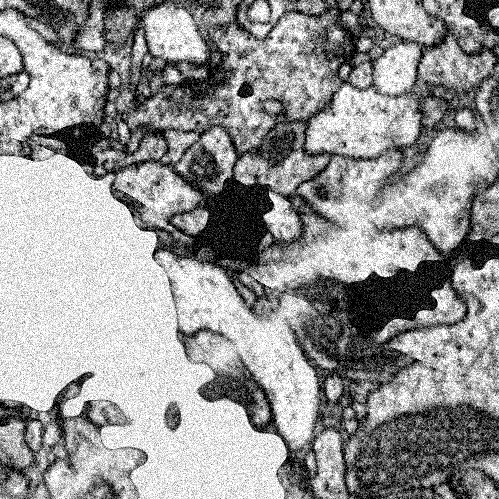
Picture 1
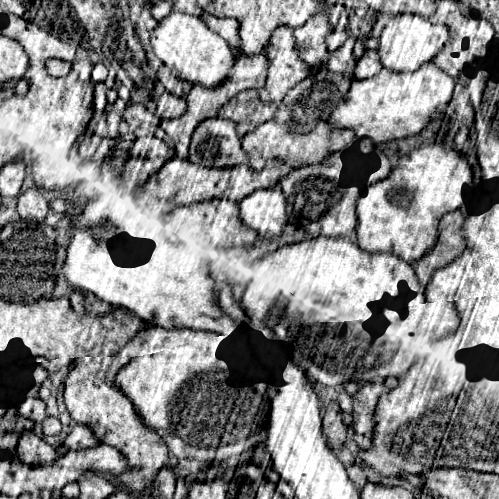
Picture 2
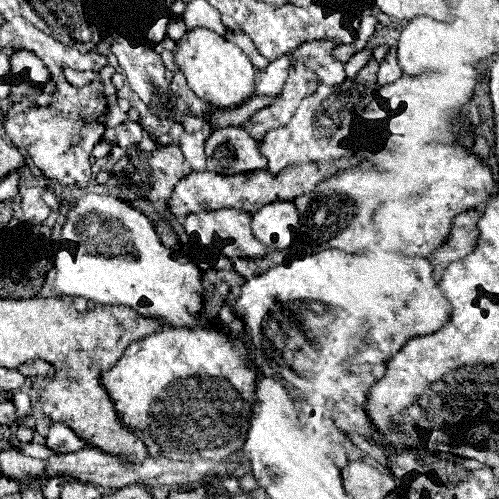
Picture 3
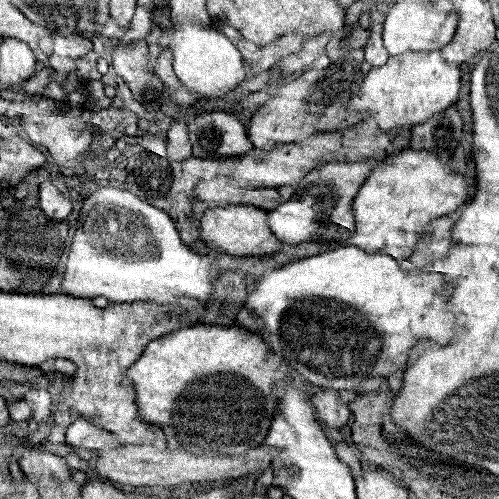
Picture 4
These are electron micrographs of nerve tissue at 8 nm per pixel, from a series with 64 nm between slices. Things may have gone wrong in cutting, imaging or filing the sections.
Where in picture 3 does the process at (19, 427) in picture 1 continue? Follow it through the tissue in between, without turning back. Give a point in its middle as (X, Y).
(13, 462)

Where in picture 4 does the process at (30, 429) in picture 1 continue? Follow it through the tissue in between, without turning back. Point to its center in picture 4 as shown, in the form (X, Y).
(19, 412)

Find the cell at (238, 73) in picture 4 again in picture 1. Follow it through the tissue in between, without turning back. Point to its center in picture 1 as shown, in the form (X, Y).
(171, 34)

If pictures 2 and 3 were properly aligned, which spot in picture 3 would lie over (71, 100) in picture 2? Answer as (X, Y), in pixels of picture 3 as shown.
(89, 111)

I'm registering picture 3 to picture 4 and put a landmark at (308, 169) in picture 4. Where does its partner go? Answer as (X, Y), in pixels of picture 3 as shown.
(323, 183)

